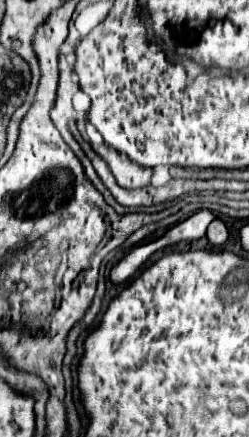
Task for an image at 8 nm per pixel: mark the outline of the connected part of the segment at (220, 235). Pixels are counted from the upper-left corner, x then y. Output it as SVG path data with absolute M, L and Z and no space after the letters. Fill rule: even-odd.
M216 218L216 220L210 224L206 236L208 236L210 244L214 244L214 246L222 246L222 244L228 240L228 230L226 230L224 222L222 222L220 218Z

